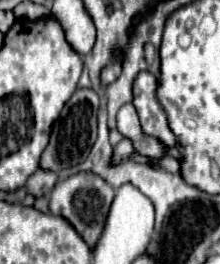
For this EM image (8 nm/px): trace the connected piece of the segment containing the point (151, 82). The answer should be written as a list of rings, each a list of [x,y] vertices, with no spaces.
[[[142,71],[134,81],[134,107],[138,111],[140,123],[144,133],[160,139],[168,147],[178,147],[178,137],[170,131],[166,111],[162,111],[162,105],[156,97],[158,91],[158,77]]]

